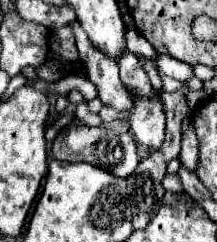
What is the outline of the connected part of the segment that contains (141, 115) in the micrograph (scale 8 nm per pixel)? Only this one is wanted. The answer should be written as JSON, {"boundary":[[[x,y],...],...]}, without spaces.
{"boundary":[[[133,98],[135,110],[127,116],[131,132],[139,144],[157,150],[165,140],[165,112],[159,100]]]}

